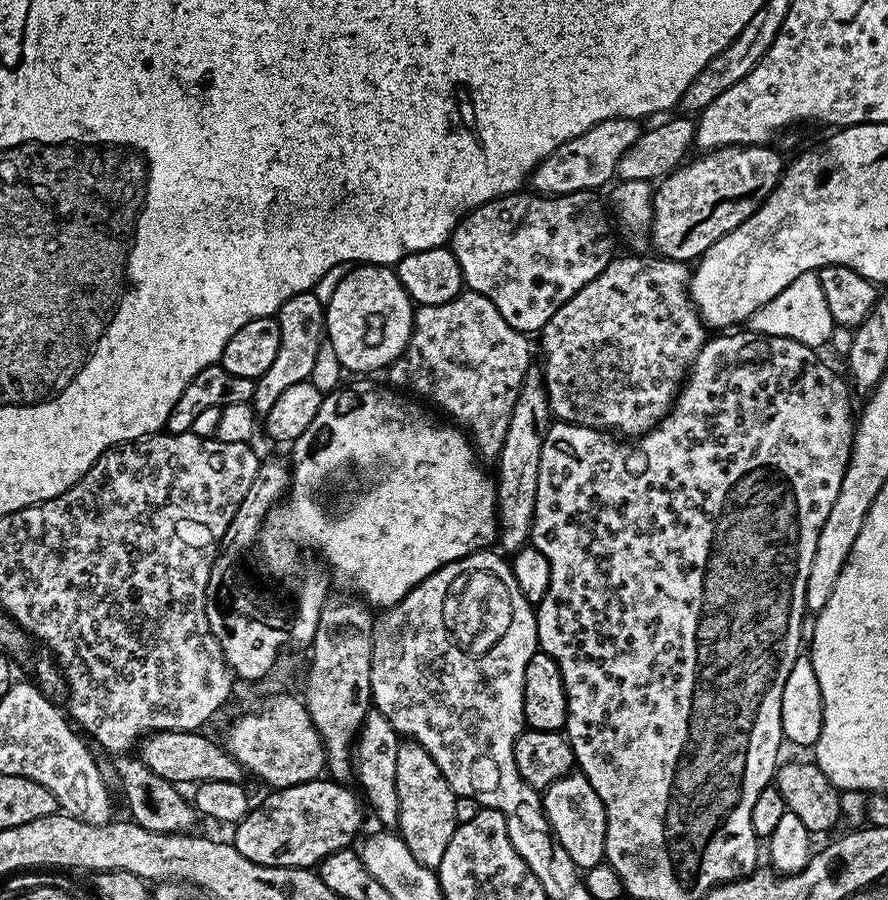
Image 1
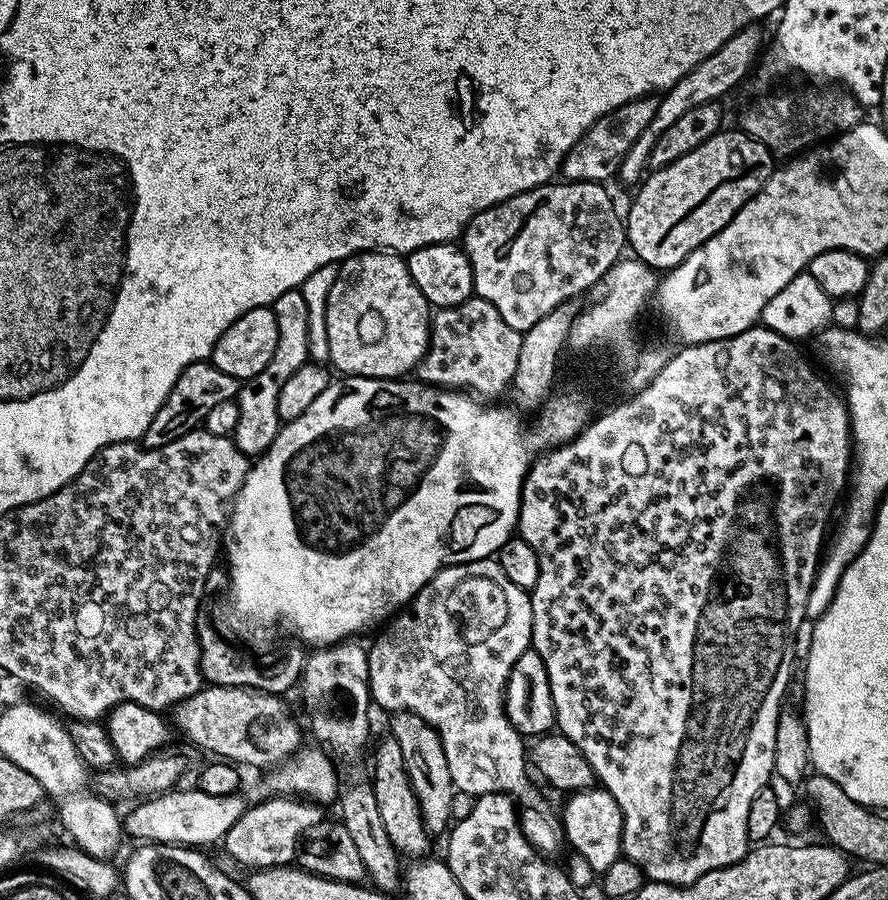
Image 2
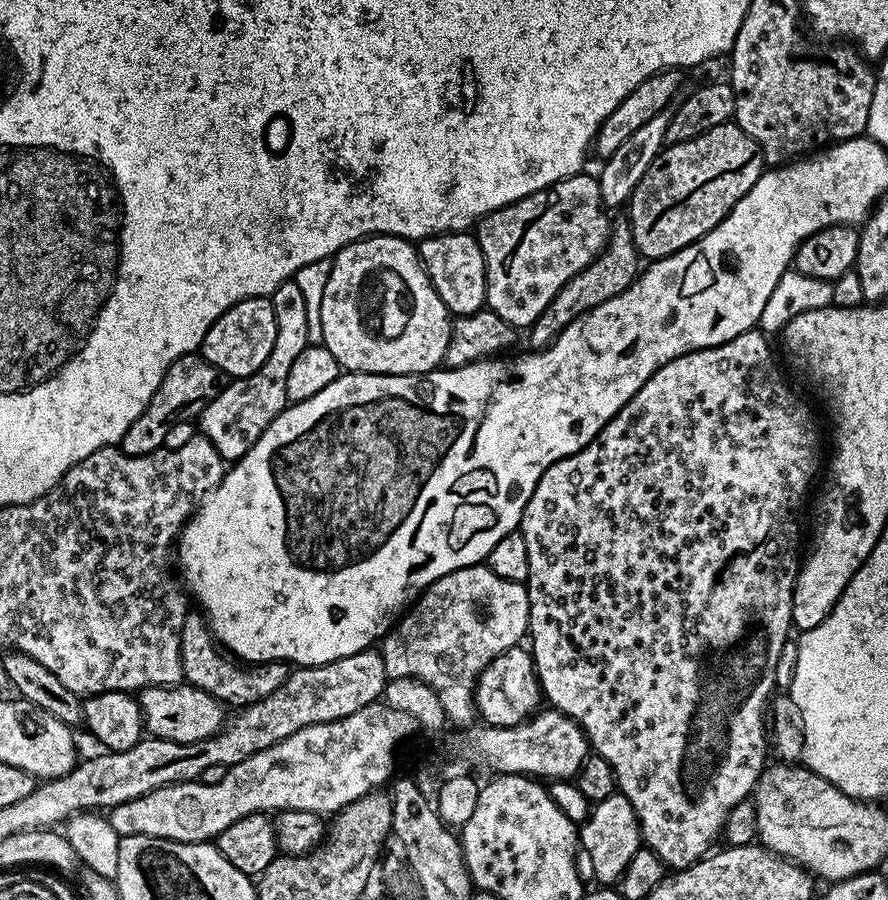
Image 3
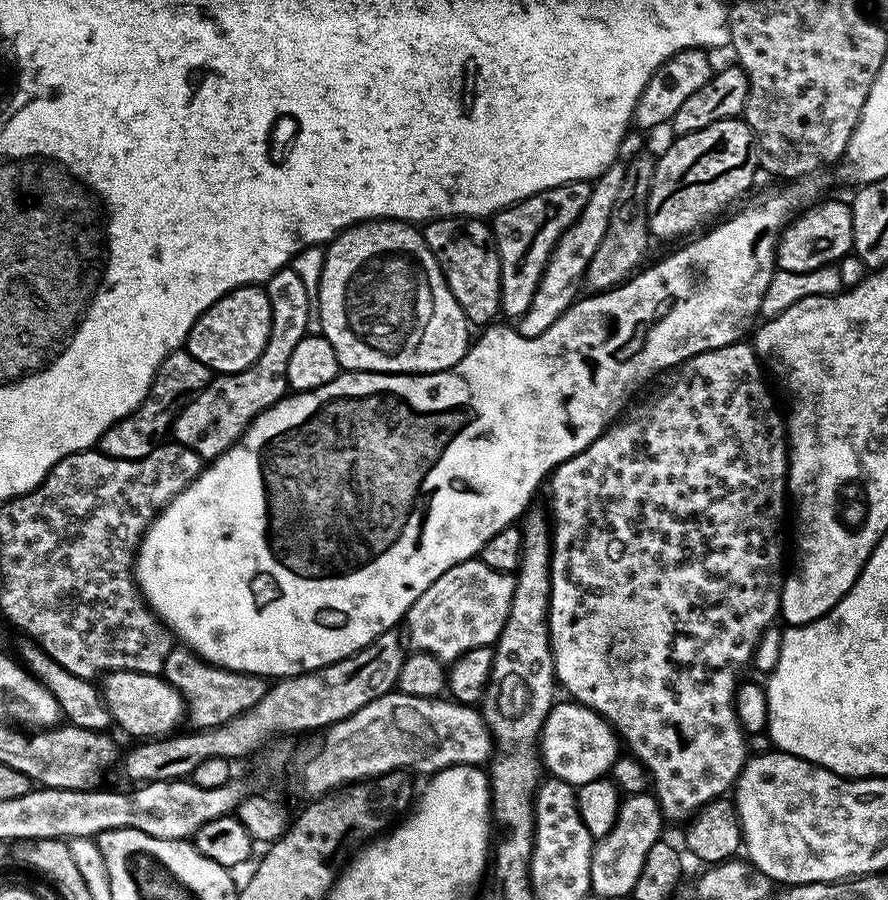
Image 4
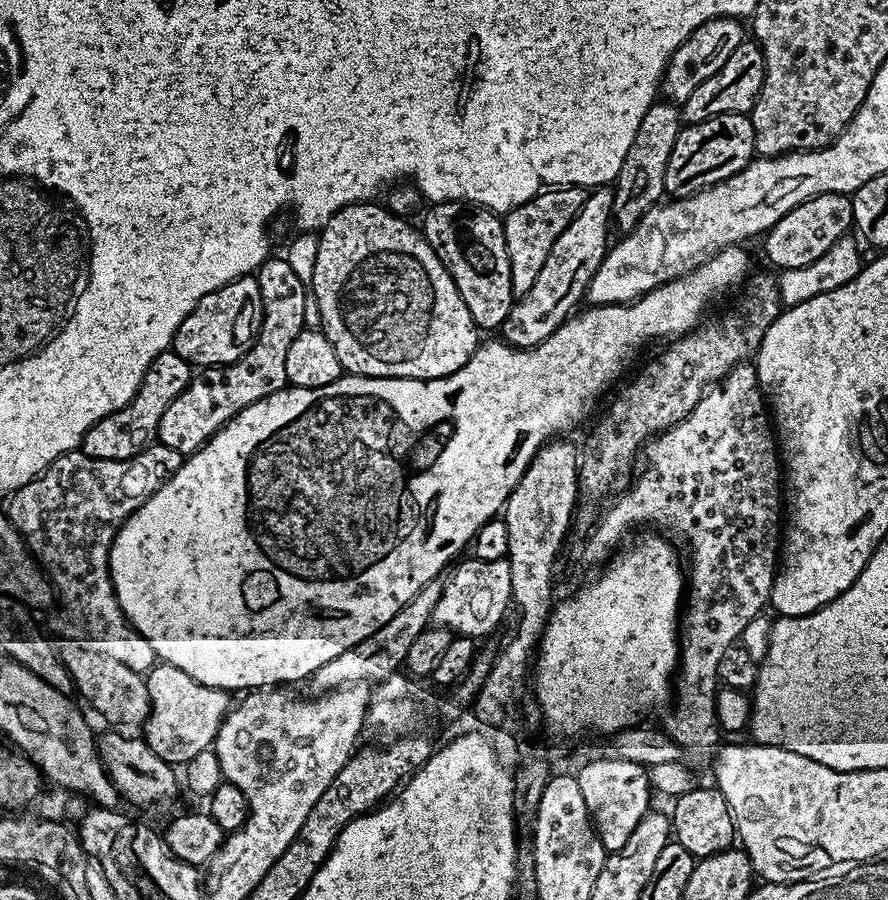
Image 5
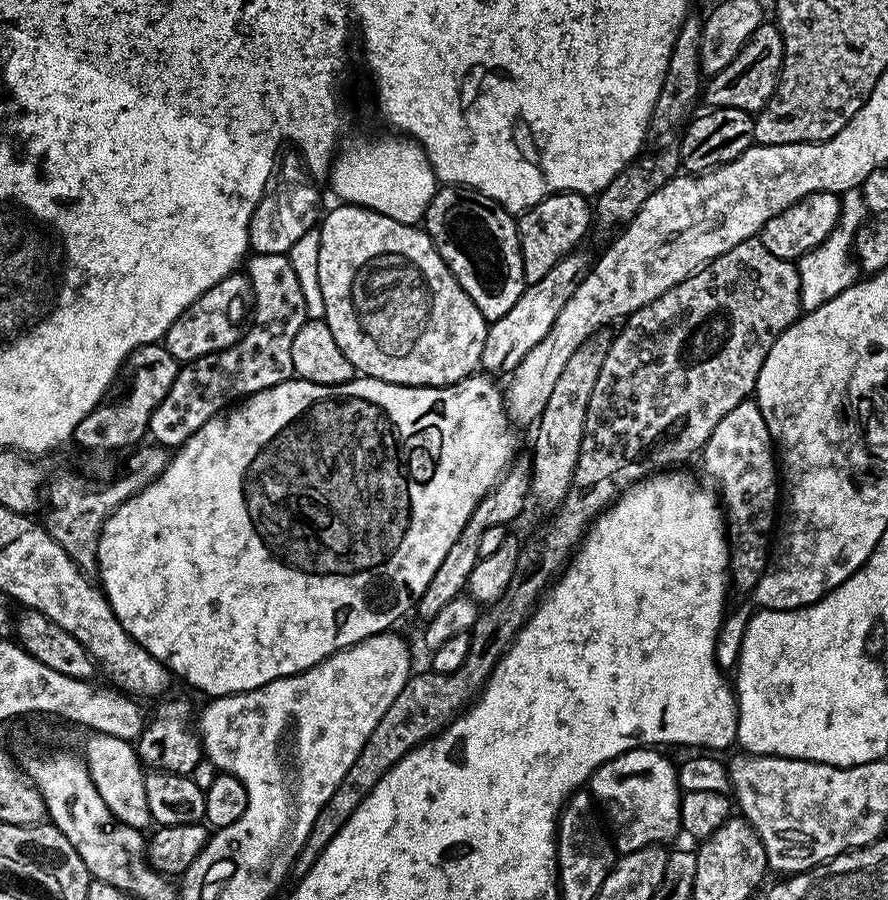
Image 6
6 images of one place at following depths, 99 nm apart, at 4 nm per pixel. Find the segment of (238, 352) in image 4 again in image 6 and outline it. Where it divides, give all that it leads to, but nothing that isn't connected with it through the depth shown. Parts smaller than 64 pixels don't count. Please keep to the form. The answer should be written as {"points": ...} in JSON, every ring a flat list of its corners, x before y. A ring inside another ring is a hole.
{"points":[[233,274,222,278,210,290,206,290,166,330,163,338,163,346,174,354,174,358,181,362,197,360,203,356,209,356,215,352,226,350,240,341,240,337,246,328,244,315,250,312,250,285,247,275]]}

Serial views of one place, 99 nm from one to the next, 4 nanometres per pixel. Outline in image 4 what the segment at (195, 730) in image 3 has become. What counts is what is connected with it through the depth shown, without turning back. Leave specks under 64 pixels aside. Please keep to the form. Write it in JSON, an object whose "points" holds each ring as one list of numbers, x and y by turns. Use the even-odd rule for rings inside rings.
{"points":[[130,670,109,672,103,677,102,691,115,727,120,727,128,736,137,736,137,741,173,735,179,729,176,727,185,723,184,695,174,690,174,686,170,686,170,682,164,679,163,675,151,676]]}

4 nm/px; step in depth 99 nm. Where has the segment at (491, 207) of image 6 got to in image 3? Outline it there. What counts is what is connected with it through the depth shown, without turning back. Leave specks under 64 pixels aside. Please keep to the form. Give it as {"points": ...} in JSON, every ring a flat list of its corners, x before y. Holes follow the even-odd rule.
{"points":[[471,231,441,232,438,236,426,236,419,241,418,251,434,290,438,290,438,298,442,298,453,317,469,316,485,307,488,299,486,266,482,250]]}

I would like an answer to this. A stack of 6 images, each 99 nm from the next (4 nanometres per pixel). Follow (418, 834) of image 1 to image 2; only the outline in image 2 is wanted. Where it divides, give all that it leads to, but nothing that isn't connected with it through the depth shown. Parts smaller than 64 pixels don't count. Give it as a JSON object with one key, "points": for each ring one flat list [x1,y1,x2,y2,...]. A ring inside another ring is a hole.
{"points":[[393,712,391,739,402,746,402,762,408,774,408,781,418,798,420,813,429,833,443,833,449,827,452,815,452,798,454,789,450,778,450,766,446,766,446,754,442,750,442,742,438,734,425,720,418,718,413,712],[445,827,445,828,444,828],[444,828,444,829,443,829]]}

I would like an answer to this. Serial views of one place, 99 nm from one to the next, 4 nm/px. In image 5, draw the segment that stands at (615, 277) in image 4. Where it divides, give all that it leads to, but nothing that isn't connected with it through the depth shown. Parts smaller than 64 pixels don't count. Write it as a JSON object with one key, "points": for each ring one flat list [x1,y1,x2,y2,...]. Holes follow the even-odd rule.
{"points":[[657,102,650,106,650,110,646,110,642,126,638,126,638,134,634,134,634,143,630,145,622,161,622,170,618,170,614,181,612,218,615,227,621,228,621,233,631,232,655,204,661,203,665,195,666,162,670,162,670,150,674,150,674,142,681,127,682,112,675,103]]}

